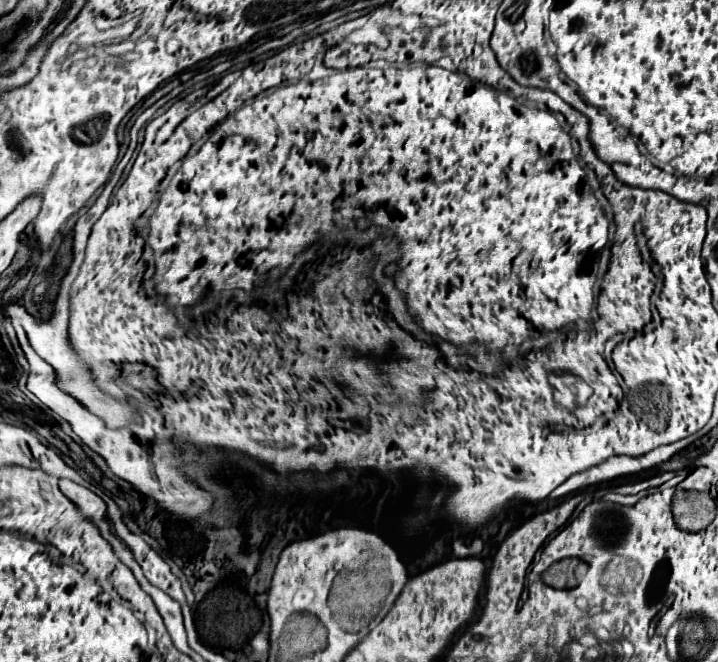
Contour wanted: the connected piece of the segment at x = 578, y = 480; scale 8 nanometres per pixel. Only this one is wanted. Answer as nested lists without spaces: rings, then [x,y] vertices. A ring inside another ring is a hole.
[[[664,447],[654,449],[652,453],[646,453],[644,457],[624,457],[624,455],[612,457],[608,461],[604,461],[604,463],[588,469],[586,473],[578,473],[572,479],[564,481],[548,497],[548,501],[564,499],[570,493],[580,491],[580,489],[590,487],[590,485],[598,485],[598,483],[604,483],[604,481],[612,481],[612,479],[618,479],[618,477],[624,477],[624,475],[636,475],[636,473],[646,471],[646,469],[652,469],[652,467],[656,467],[660,463],[664,463]]]

